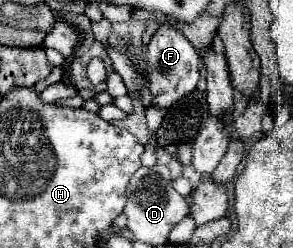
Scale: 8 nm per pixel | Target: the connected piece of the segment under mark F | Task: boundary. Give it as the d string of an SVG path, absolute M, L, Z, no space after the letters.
M161 26L147 46L145 80L149 92L153 94L151 108L161 108L161 110L169 108L183 96L191 94L199 80L199 62L201 56L195 52L191 42L181 32L177 32L173 26Z

